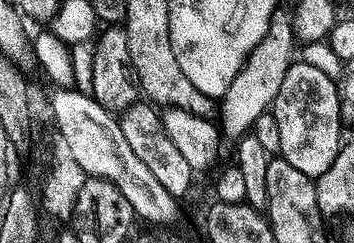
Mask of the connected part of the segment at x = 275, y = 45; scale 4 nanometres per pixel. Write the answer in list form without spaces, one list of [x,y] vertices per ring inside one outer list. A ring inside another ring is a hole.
[[[277,17],[273,21],[270,32],[262,44],[248,58],[248,62],[238,72],[234,84],[228,89],[228,94],[222,99],[224,106],[224,122],[222,130],[225,135],[236,134],[235,136],[248,136],[253,133],[252,125],[271,111],[278,100],[278,92],[282,92],[282,83],[286,81],[286,72],[297,61],[298,43],[296,40],[296,28],[291,17]]]

